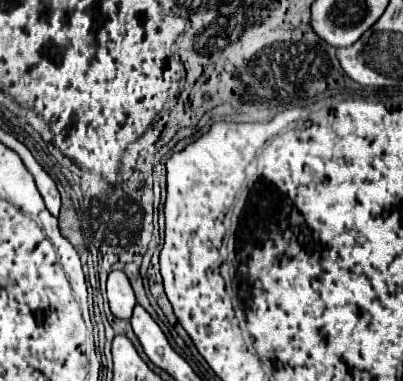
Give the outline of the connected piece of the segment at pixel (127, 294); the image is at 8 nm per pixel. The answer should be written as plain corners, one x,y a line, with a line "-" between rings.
113,271
107,278
107,299
117,319
129,319
135,307
135,293
123,271

